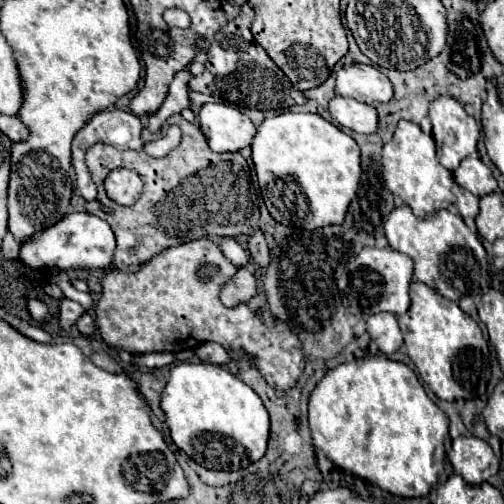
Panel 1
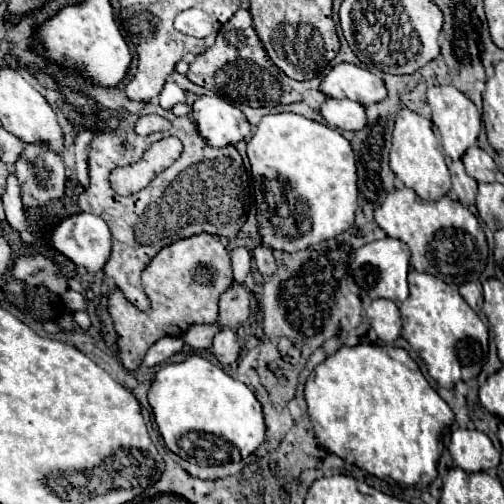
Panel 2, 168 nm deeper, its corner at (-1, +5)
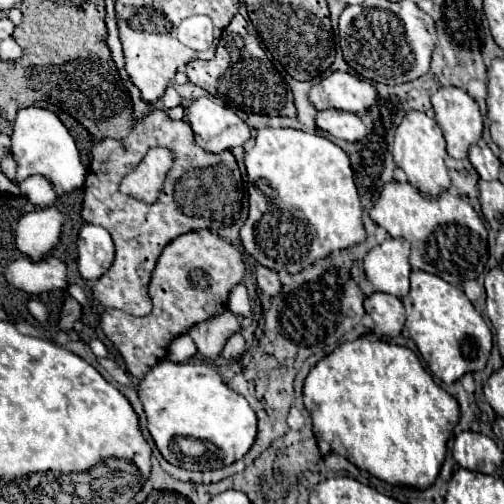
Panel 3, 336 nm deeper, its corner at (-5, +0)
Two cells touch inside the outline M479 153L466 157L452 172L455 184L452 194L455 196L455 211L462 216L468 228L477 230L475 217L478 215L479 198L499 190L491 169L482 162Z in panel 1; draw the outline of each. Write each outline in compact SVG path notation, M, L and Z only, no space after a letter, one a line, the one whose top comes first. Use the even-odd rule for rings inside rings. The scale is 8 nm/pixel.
M479 153L466 157L458 168L452 172L454 182L464 189L471 191L478 198L499 190L491 169L482 162Z
M454 184L451 190L452 194L455 196L455 211L462 216L462 219L467 223L468 228L476 231L475 217L478 215L479 198L476 195L473 195L471 191L468 191L468 189L464 189L457 184Z

